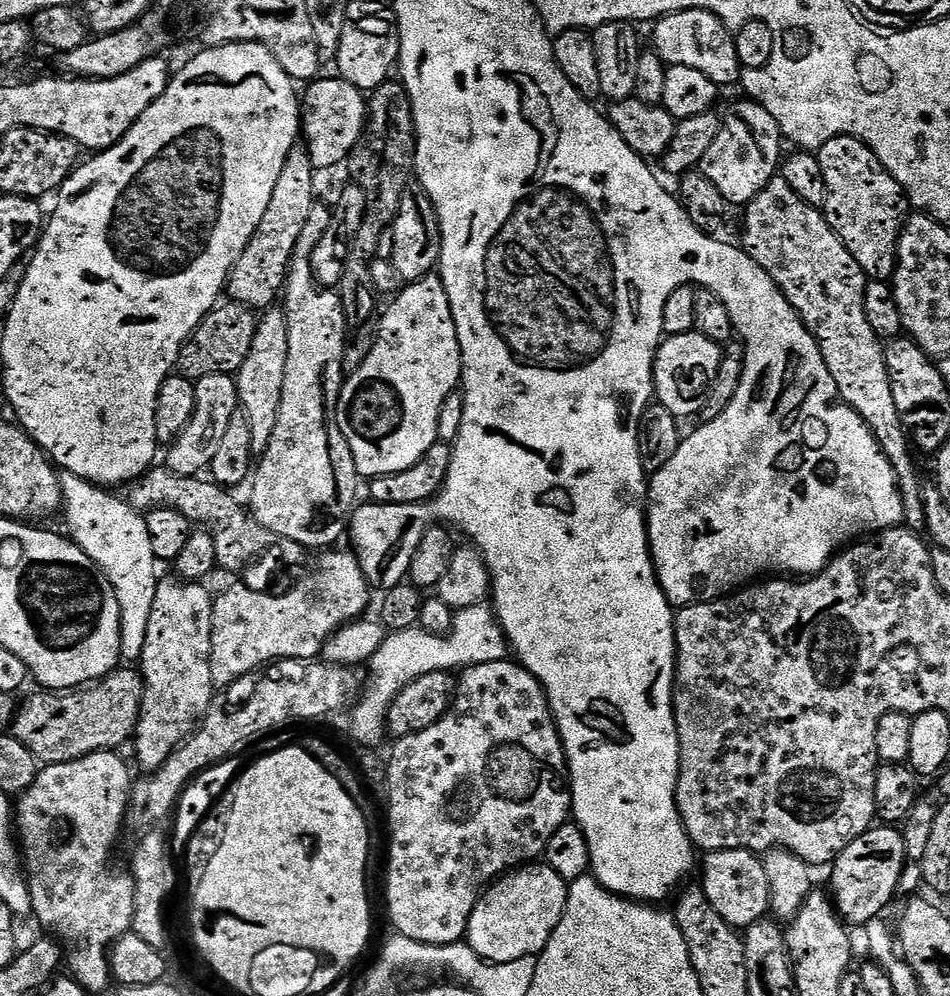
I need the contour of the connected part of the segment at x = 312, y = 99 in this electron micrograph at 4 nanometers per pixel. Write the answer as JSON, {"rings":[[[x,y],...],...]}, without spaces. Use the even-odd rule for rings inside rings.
{"rings":[[[317,78],[307,85],[308,88],[302,92],[302,144],[307,148],[312,159],[312,166],[317,170],[323,168],[336,168],[345,163],[351,156],[358,138],[364,133],[364,125],[368,123],[368,106],[365,93],[360,92],[350,82],[333,78],[324,80]]]}

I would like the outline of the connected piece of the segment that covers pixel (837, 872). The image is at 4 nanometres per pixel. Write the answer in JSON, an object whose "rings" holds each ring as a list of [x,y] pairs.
{"rings":[[[873,826],[863,832],[830,865],[832,888],[830,895],[837,913],[845,925],[867,926],[881,919],[884,907],[899,893],[899,879],[907,864],[906,843],[901,829],[896,826]]]}

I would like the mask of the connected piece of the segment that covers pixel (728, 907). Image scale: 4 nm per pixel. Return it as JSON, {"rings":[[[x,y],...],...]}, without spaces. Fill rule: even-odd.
{"rings":[[[718,850],[709,852],[703,857],[702,867],[699,869],[699,887],[704,889],[706,898],[718,914],[735,930],[749,928],[754,922],[765,919],[770,912],[770,882],[766,878],[763,859],[750,850]]]}

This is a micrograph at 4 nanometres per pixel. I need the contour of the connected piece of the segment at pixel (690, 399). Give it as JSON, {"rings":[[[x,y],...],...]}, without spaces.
{"rings":[[[694,330],[661,339],[660,347],[656,350],[656,360],[652,364],[655,399],[678,418],[695,417],[704,408],[708,388],[718,374],[721,359],[721,345],[710,342],[710,338]]]}

